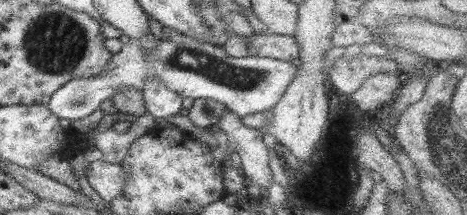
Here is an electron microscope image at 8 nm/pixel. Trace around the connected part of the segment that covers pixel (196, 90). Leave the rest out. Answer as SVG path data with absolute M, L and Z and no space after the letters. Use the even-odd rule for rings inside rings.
M182 36L180 43L158 40L152 50L142 50L138 43L128 41L116 54L111 54L99 75L68 81L54 91L46 106L58 119L82 119L118 89L133 88L142 92L145 80L154 77L181 98L218 100L241 119L244 115L271 110L298 73L297 66L290 62L251 54L231 57L224 54L218 45L196 41L188 36Z

